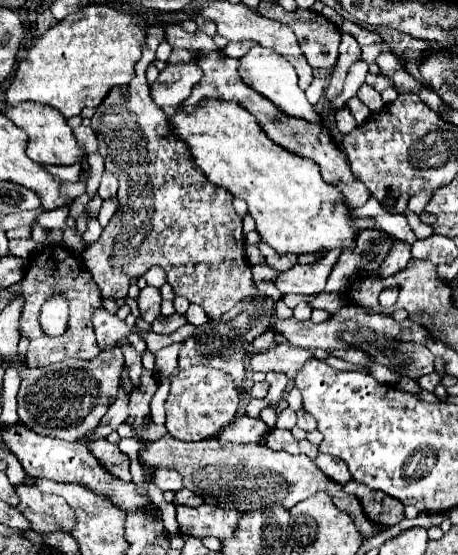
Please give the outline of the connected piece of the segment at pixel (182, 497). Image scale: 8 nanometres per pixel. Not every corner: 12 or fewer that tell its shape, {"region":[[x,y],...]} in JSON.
{"region":[[189,489],[176,493],[175,505],[198,507],[204,502],[201,495]]}

